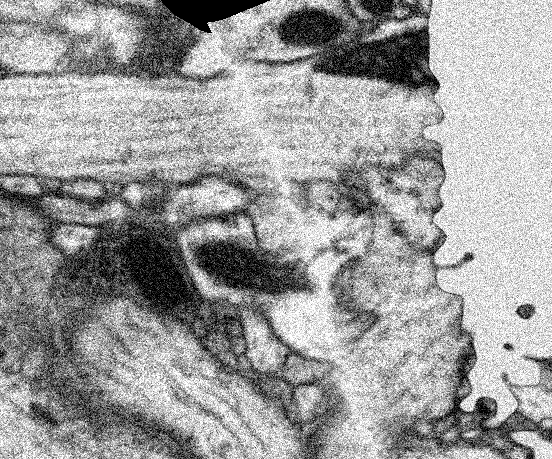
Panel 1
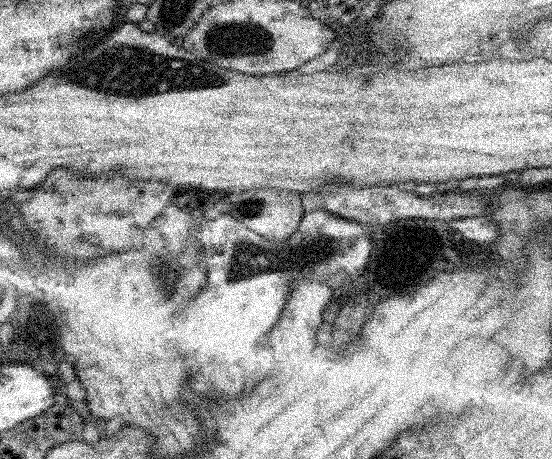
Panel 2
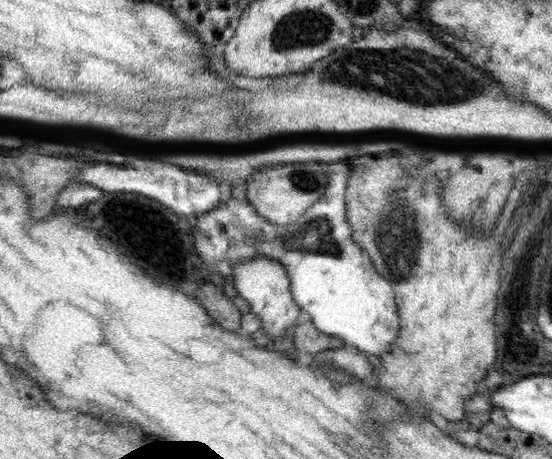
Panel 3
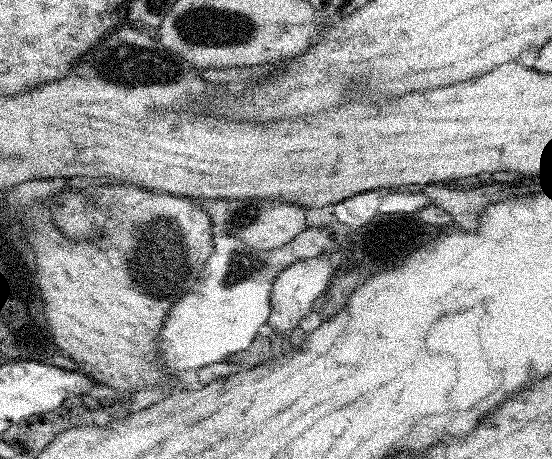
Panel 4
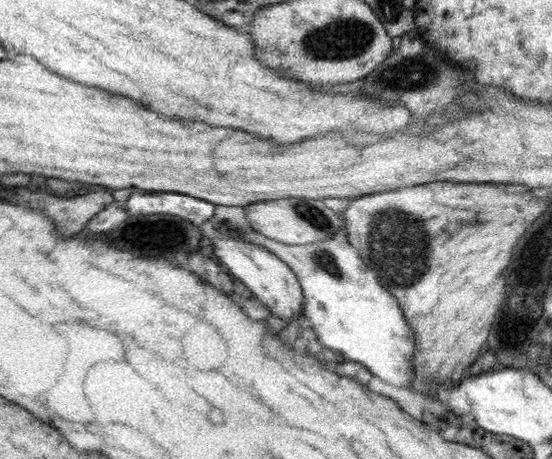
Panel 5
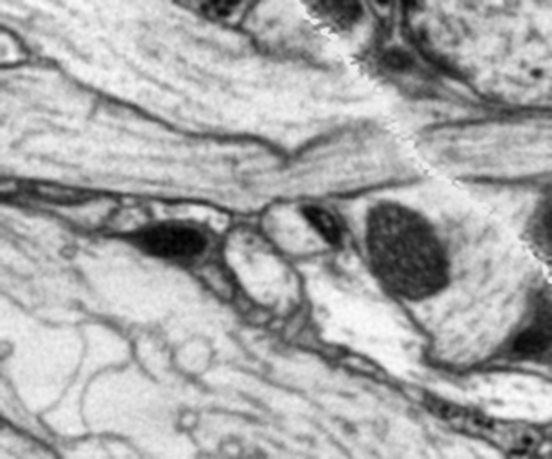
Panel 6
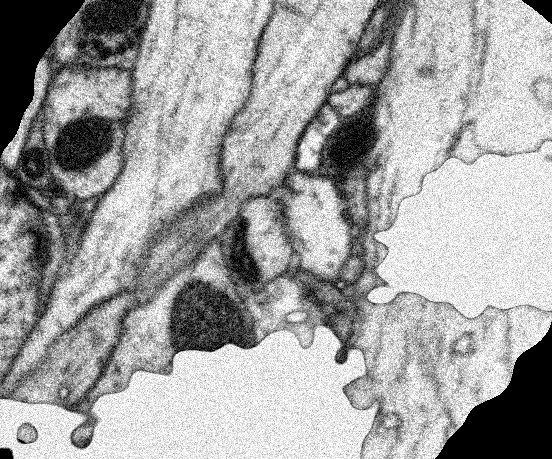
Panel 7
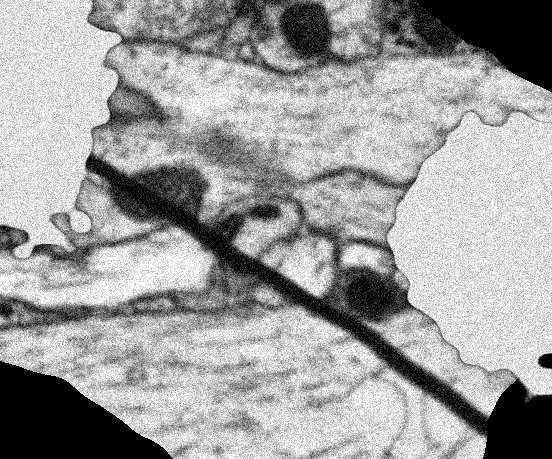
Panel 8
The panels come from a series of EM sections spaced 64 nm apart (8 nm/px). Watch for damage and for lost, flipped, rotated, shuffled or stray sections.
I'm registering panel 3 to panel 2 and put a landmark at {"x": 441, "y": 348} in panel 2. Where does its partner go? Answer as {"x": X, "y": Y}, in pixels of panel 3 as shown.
{"x": 108, "y": 328}

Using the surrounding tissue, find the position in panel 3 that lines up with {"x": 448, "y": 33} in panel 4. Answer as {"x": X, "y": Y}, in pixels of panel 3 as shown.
{"x": 103, "y": 55}

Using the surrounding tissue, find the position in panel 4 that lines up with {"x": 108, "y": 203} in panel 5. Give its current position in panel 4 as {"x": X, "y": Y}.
{"x": 427, "y": 197}

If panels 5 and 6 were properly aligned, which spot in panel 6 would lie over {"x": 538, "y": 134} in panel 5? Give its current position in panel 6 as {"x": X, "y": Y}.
{"x": 522, "y": 135}

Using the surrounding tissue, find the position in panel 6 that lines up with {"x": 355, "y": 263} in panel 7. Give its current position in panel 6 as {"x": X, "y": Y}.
{"x": 260, "y": 310}

